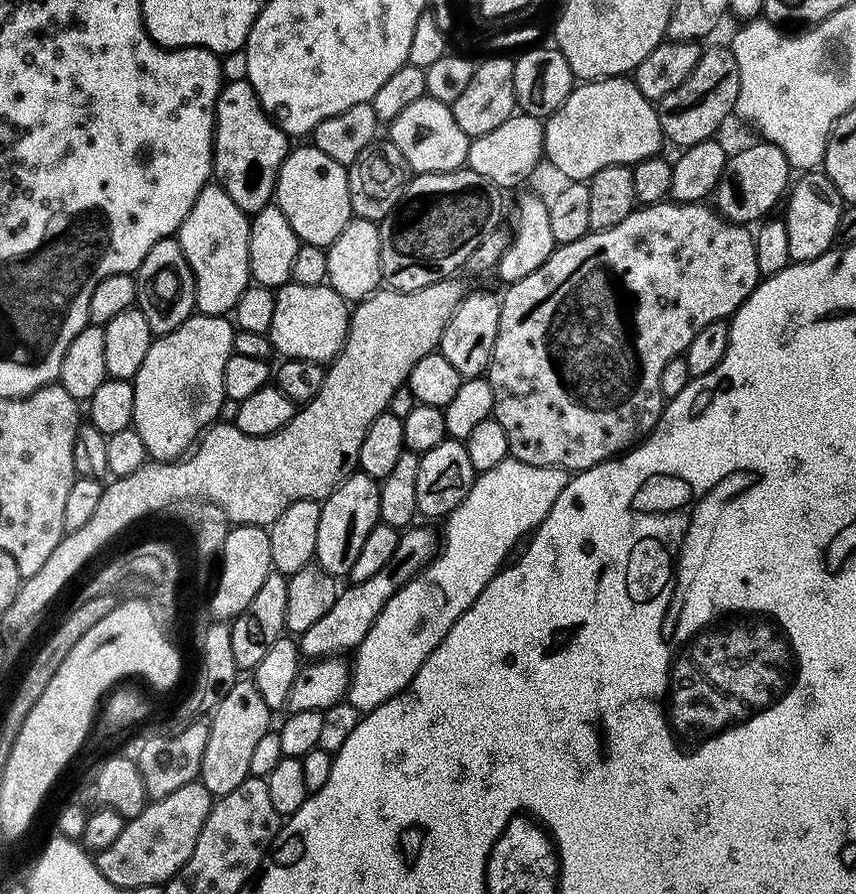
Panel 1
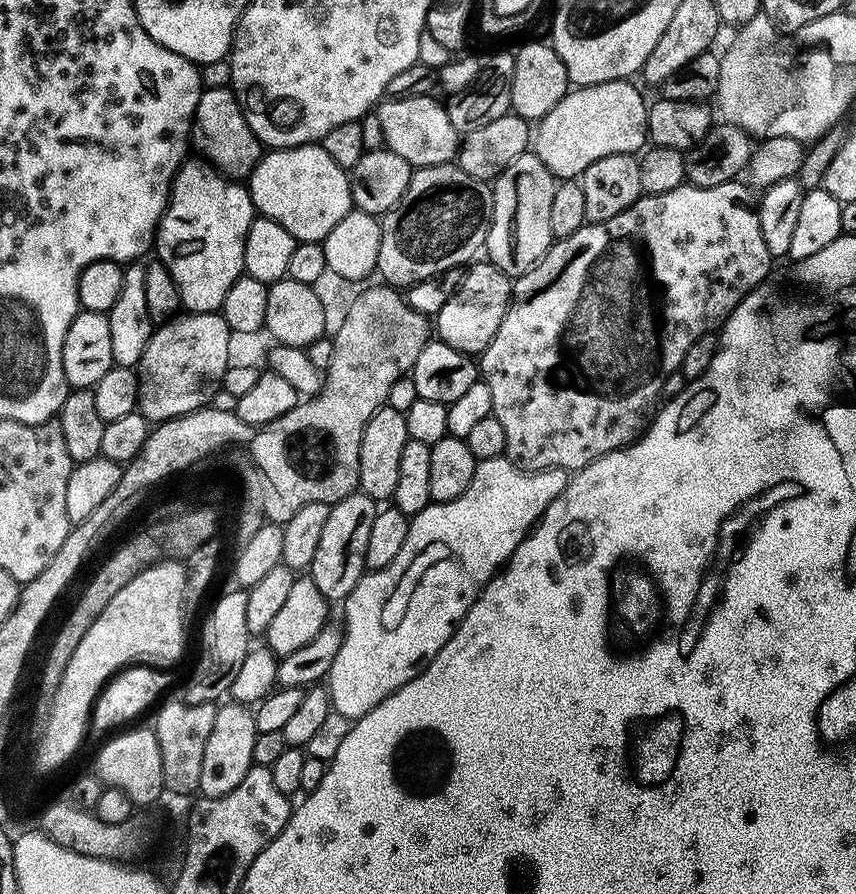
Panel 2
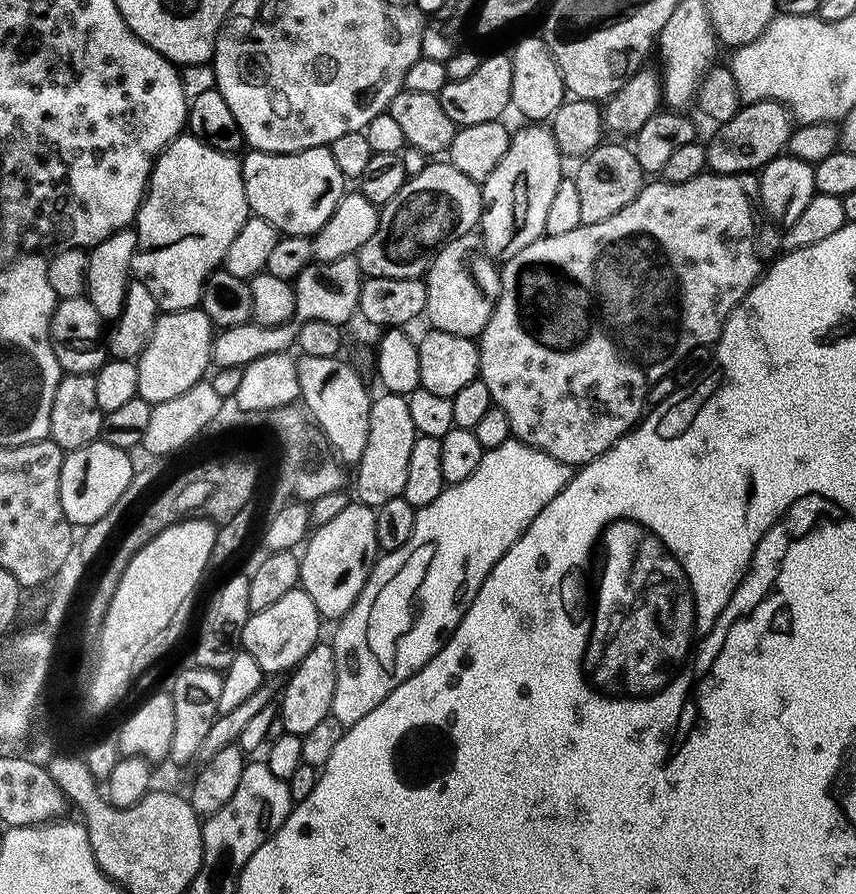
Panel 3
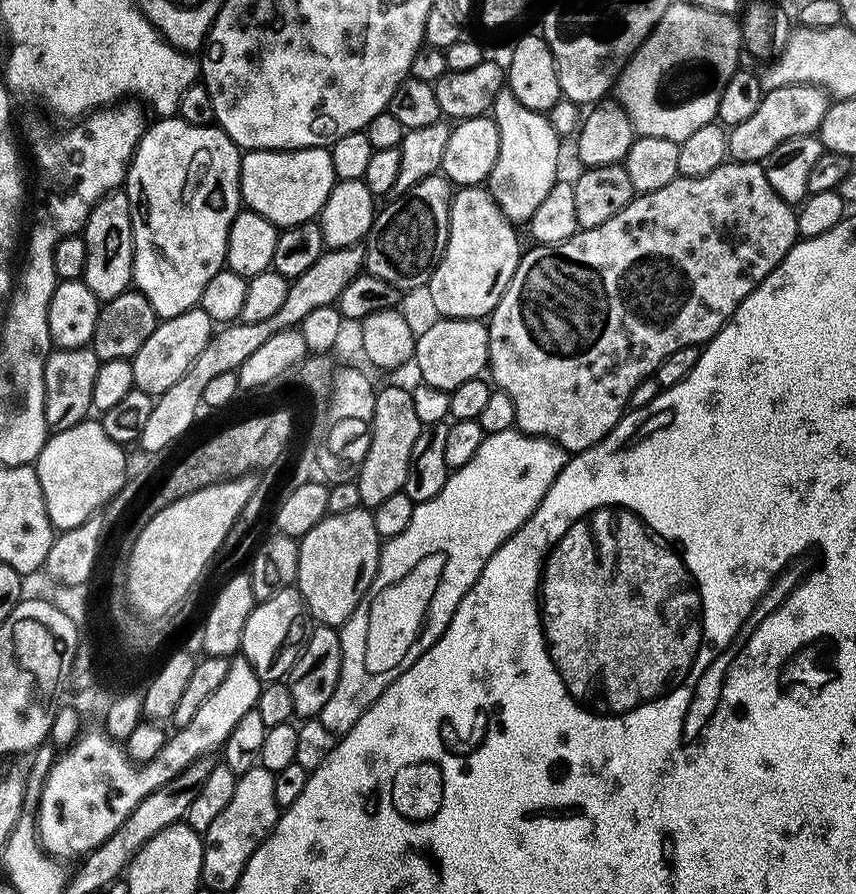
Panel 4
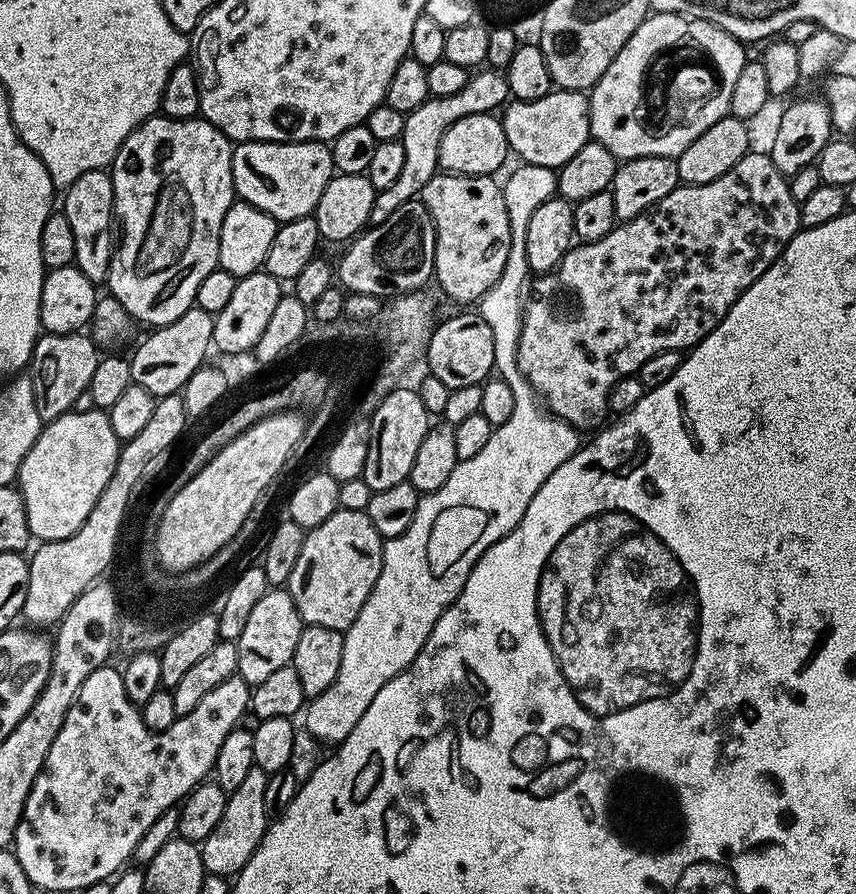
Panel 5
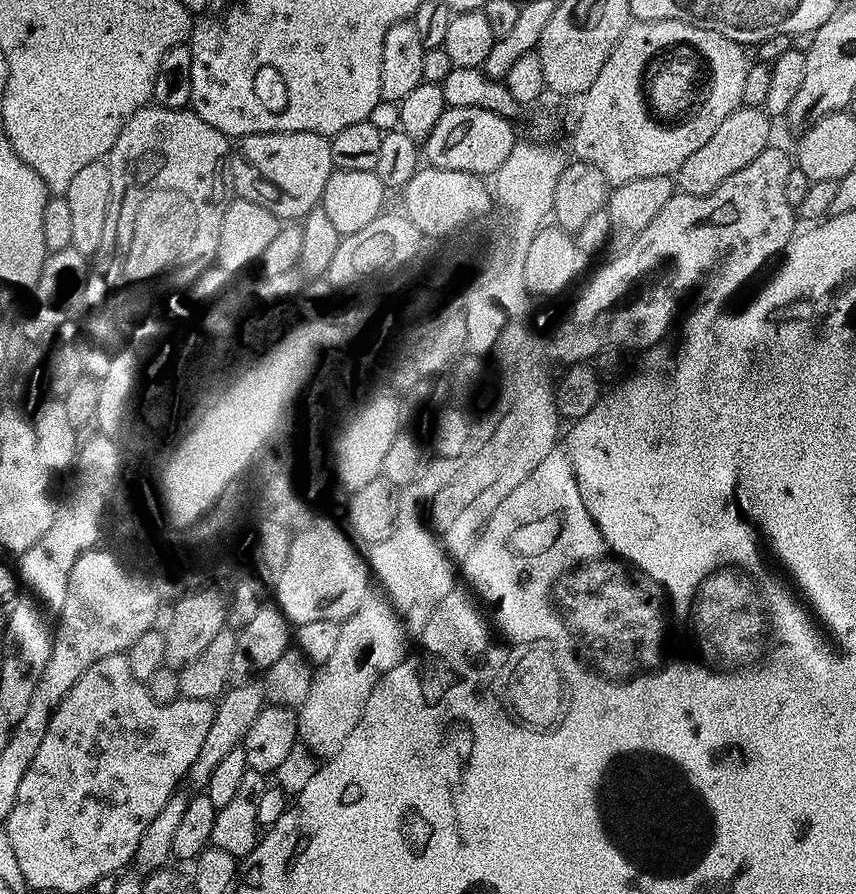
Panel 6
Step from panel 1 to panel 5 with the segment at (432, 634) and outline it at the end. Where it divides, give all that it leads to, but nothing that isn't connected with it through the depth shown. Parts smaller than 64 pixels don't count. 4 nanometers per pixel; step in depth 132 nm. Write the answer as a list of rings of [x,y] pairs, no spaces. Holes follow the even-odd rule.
[[[507,372],[504,381],[514,390],[514,414],[510,414],[506,422],[495,425],[486,446],[482,446],[474,458],[463,461],[456,467],[443,486],[421,495],[418,510],[405,532],[384,540],[384,564],[380,568],[378,582],[374,582],[358,618],[354,618],[354,622],[344,632],[342,670],[338,670],[334,686],[330,686],[326,694],[315,697],[306,708],[307,731],[313,732],[321,742],[345,740],[350,730],[358,726],[358,718],[366,714],[366,706],[374,702],[374,694],[378,694],[378,690],[382,690],[390,678],[397,676],[420,653],[438,618],[466,586],[466,578],[470,578],[470,570],[478,558],[482,558],[485,550],[510,534],[514,526],[518,526],[526,514],[526,506],[530,506],[542,482],[546,482],[546,478],[550,478],[550,474],[562,466],[562,462],[580,451],[582,441],[577,429],[542,407],[537,393],[523,374]]]

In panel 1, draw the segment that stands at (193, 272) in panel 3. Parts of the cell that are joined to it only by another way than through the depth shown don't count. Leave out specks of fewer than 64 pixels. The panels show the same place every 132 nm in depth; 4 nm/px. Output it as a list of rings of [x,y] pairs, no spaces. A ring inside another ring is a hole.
[[[210,182],[198,194],[190,214],[182,222],[178,239],[196,283],[196,312],[201,316],[228,316],[250,285],[248,243],[249,213],[234,203],[220,185]]]

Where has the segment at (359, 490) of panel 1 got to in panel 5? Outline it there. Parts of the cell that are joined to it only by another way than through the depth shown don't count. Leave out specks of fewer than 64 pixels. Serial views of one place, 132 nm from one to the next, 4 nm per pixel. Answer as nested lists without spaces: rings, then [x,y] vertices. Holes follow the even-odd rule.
[[[340,508],[330,514],[326,522],[307,529],[302,542],[302,554],[298,554],[298,563],[294,566],[294,574],[290,574],[286,591],[294,598],[294,606],[305,625],[326,626],[330,630],[344,632],[354,622],[354,618],[358,618],[374,582],[378,582],[383,564],[384,540],[378,530],[374,530],[374,522],[370,522],[367,511]]]

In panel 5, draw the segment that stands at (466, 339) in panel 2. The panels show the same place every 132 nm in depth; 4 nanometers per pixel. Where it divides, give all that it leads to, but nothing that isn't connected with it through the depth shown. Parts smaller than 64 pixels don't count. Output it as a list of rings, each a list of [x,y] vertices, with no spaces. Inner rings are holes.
[[[437,174],[426,182],[422,199],[436,223],[436,270],[435,283],[450,299],[460,304],[472,304],[483,300],[499,279],[507,265],[511,250],[511,226],[504,189],[495,184],[492,176],[457,176]]]

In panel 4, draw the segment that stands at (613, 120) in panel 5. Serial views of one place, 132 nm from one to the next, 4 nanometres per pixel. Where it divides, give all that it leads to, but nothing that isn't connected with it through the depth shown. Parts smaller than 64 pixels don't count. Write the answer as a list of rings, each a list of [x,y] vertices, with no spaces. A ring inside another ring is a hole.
[[[673,2],[662,14],[662,18],[653,28],[652,33],[642,42],[640,49],[628,58],[628,63],[617,76],[614,96],[624,108],[636,136],[650,138],[670,138],[677,142],[690,138],[702,126],[717,119],[719,99],[730,78],[741,67],[742,37],[740,25],[735,15],[727,12],[706,10],[690,2]],[[682,62],[698,70],[700,62],[700,80],[710,82],[692,82],[684,74],[684,82],[690,82],[690,92],[658,92],[658,78],[662,72]],[[702,86],[702,88],[700,88]],[[696,88],[696,90],[694,90]],[[668,96],[668,98],[664,98]]]

